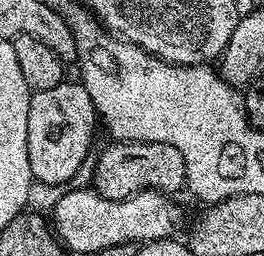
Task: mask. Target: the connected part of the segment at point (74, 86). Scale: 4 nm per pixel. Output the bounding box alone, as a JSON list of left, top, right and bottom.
[28,81,96,187]

